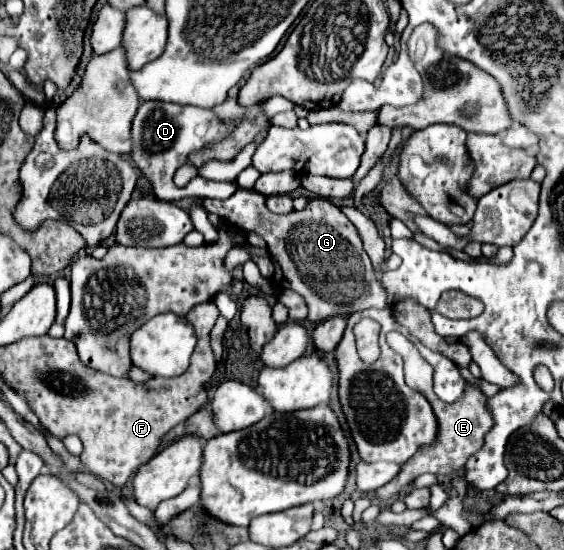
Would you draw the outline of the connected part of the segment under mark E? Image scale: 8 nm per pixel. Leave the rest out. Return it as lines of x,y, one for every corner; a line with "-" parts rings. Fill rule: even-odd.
467,383
467,395
463,399
459,399
459,403
443,403
441,399
437,399
437,395
427,397
427,401
431,403
431,407
439,419
439,443
435,443
435,447
427,447
427,451
419,451
419,455
415,455
415,459
409,459
407,465
403,465
403,471
391,483
387,483
387,487
381,487
375,491
375,499
381,505
391,503
395,497
401,495
401,491
407,491
409,485
423,473
455,475
455,473
463,471
469,457
475,455
483,447
485,435
495,425
493,415
487,409
487,397
471,383

